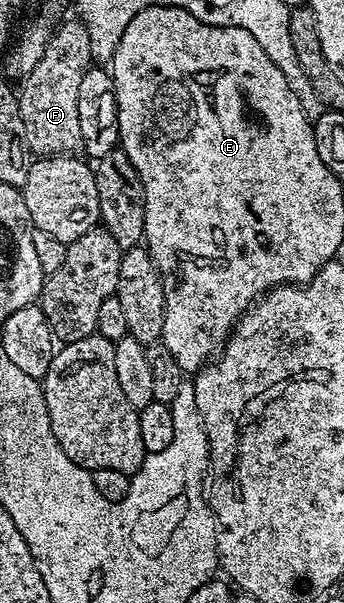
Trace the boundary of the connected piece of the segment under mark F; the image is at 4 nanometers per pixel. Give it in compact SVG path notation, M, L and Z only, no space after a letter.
M72 17L58 22L53 36L39 57L39 65L20 84L17 104L19 117L23 117L24 141L34 156L63 155L77 153L83 148L83 132L79 130L79 85L83 73L93 63L91 41L80 18Z

